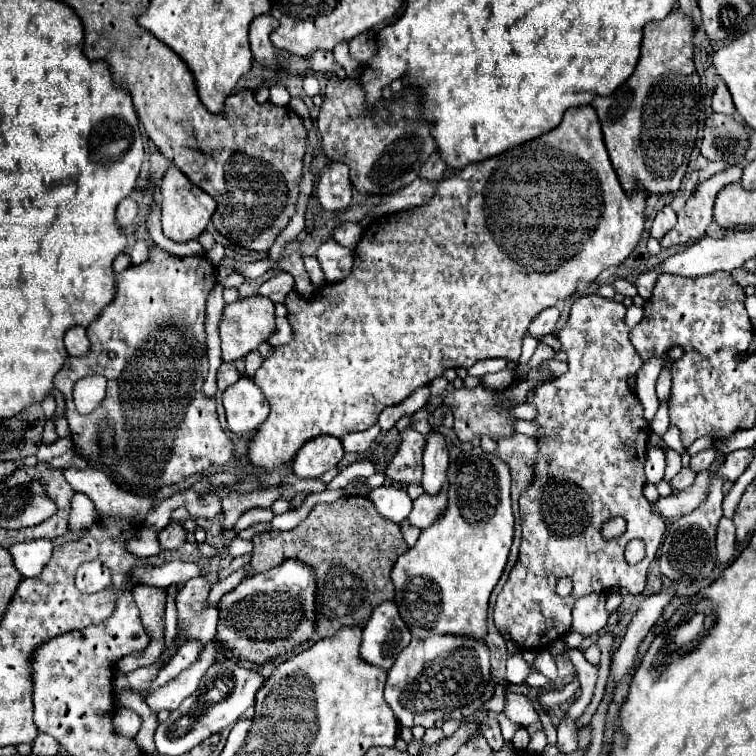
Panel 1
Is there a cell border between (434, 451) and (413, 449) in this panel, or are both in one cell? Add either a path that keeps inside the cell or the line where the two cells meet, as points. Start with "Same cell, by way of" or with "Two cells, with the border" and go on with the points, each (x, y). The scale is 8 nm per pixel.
Two cells, with the border (422, 485), (422, 456), (424, 446), (426, 445), (426, 436)

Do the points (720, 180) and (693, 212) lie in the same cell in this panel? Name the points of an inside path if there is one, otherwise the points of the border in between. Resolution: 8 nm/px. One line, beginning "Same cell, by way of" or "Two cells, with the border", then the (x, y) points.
Same cell, by way of (700, 196)

